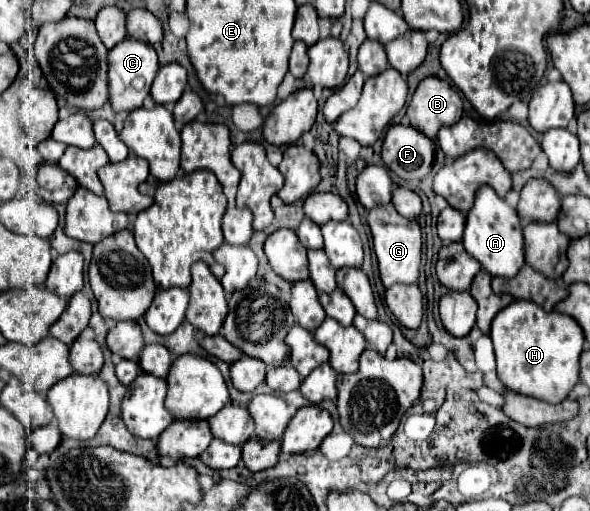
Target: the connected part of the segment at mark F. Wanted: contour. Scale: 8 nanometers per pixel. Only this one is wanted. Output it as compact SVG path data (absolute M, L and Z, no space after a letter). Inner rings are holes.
M392 125L384 137L382 161L406 181L422 179L432 169L434 141L410 125Z

